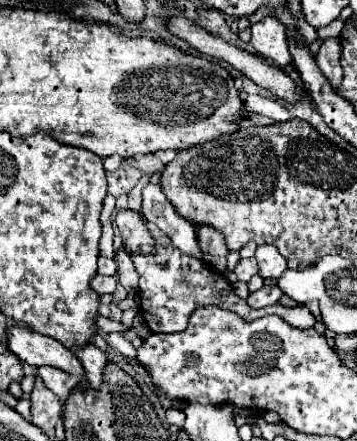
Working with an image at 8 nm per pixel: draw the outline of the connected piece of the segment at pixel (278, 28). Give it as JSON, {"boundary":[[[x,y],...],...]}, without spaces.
{"boundary":[[[265,17],[251,27],[251,45],[261,57],[285,67],[291,63],[287,29],[277,17]]]}

